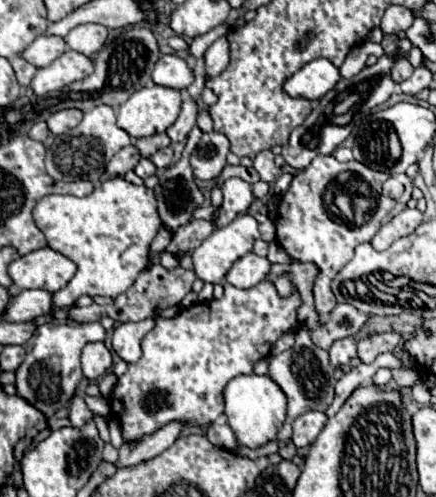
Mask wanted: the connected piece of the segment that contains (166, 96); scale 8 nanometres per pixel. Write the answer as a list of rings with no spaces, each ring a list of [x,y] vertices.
[[[143,87],[135,91],[117,113],[117,125],[133,139],[167,131],[179,115],[179,91],[169,87]]]

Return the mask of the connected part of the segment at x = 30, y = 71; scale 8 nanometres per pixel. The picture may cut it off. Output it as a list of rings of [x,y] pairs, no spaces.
[[[15,57],[15,59],[11,59],[11,67],[13,67],[15,75],[17,75],[19,85],[21,85],[23,89],[29,89],[29,83],[31,83],[31,79],[33,79],[33,75],[35,75],[37,69],[35,69],[33,65],[29,65],[23,57]]]

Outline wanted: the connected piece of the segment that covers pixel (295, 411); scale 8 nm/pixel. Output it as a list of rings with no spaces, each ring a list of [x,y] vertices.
[[[307,329],[297,331],[297,341],[289,351],[269,357],[269,377],[287,395],[287,417],[289,419],[297,419],[299,415],[303,415],[305,411],[311,411],[311,409],[325,411],[333,401],[335,377],[333,377],[333,367],[329,363],[329,353],[319,349],[311,341]]]

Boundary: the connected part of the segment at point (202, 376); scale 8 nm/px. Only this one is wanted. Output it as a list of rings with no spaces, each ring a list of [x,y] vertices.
[[[261,281],[251,289],[237,289],[231,283],[223,283],[223,289],[225,293],[221,299],[213,299],[209,303],[195,303],[171,319],[155,319],[155,327],[145,335],[141,343],[141,359],[137,363],[131,363],[125,375],[117,379],[111,395],[111,413],[119,419],[125,441],[135,441],[147,433],[153,433],[155,429],[173,419],[199,427],[211,425],[219,415],[225,413],[223,389],[227,381],[243,373],[253,373],[253,365],[271,353],[273,343],[281,335],[299,329],[299,291],[293,289],[289,297],[279,297],[271,281]]]

